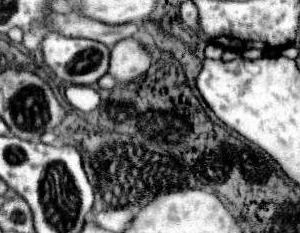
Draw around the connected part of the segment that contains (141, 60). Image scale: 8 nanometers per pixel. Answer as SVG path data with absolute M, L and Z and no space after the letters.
M128 38L128 40L120 40L112 48L108 72L116 76L118 82L128 82L142 76L150 68L150 64L152 64L152 56L146 50L146 46L136 38Z

